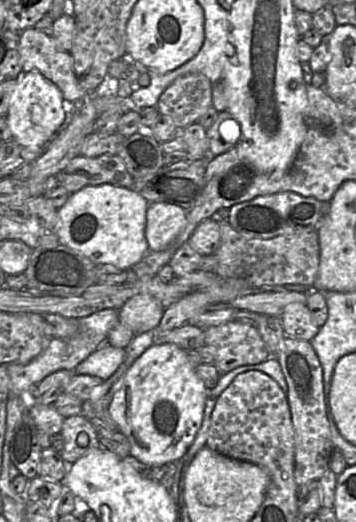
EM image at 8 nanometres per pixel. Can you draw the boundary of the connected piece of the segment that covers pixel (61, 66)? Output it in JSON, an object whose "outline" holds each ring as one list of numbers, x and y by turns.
{"outline":[[33,27,25,29,19,35,19,54,22,73,40,72,45,78,58,86,65,100,79,103,88,95,88,92,77,81,70,52,64,50,52,36,48,36]]}

